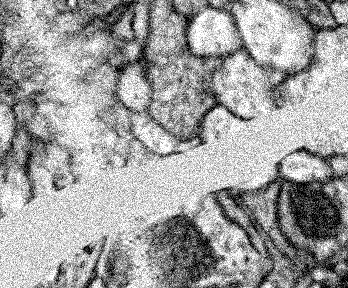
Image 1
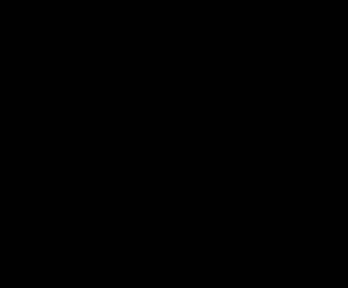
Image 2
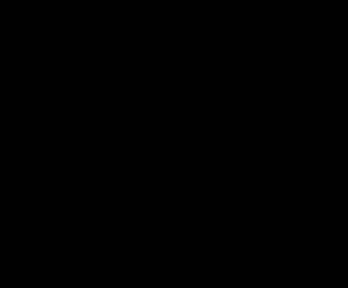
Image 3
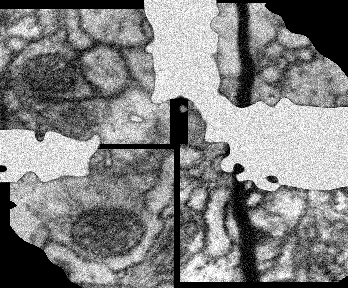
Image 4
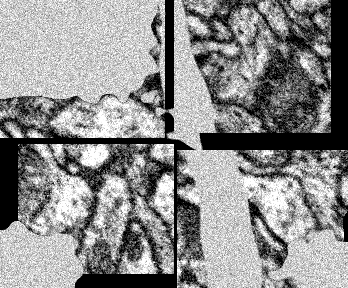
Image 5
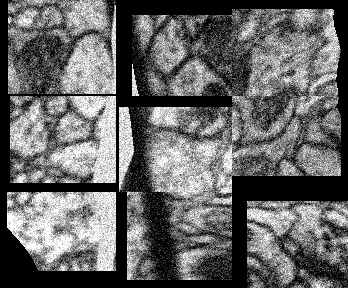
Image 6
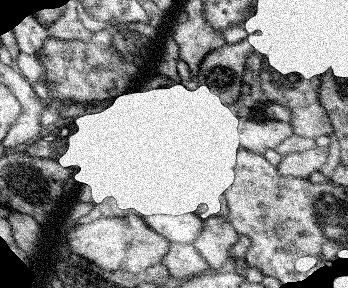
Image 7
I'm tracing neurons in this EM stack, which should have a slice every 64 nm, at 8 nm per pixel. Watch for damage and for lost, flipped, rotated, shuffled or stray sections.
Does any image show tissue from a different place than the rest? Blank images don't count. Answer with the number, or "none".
5

